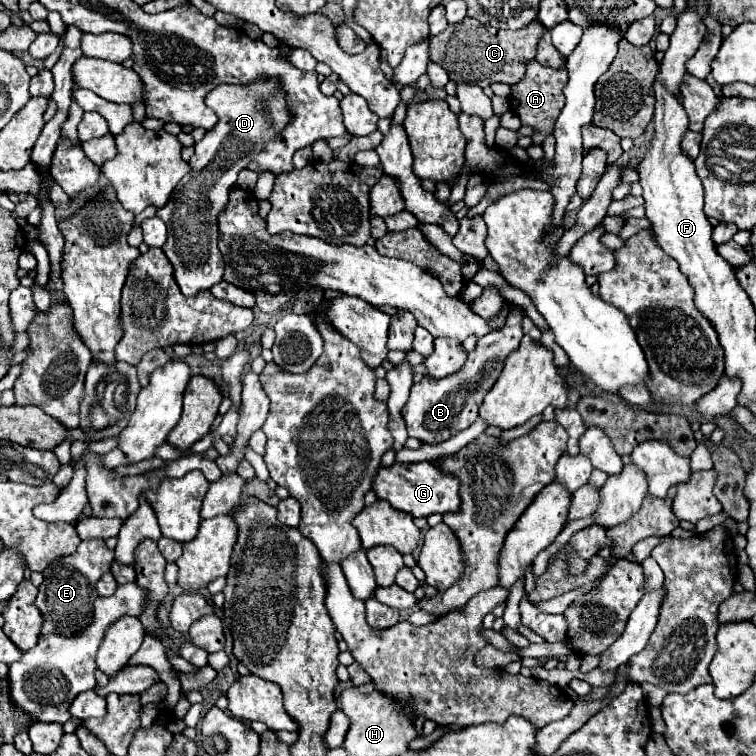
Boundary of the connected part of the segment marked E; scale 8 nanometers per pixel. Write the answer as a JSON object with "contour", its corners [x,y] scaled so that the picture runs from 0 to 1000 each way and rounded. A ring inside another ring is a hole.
{"contour":[[[110,714],[102,722],[102,730],[91,735],[81,735],[70,751],[60,751],[60,767],[52,775],[52,788],[46,794],[49,804],[57,812],[57,831],[54,839],[78,836],[78,839],[102,839],[123,820],[123,796],[128,791],[126,772],[134,765],[134,759],[144,757],[144,749],[149,743],[149,728],[139,722],[139,714]]]}

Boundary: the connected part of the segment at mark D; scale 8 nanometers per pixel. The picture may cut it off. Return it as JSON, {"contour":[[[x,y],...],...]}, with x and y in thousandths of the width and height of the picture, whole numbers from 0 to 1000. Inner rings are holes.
{"contour":[[[340,103],[335,111],[321,114],[292,111],[276,122],[271,135],[287,148],[290,161],[271,177],[269,185],[258,188],[258,204],[250,212],[255,228],[242,233],[221,272],[208,278],[208,286],[224,302],[216,333],[229,349],[231,373],[245,392],[258,392],[261,386],[276,384],[282,376],[292,373],[295,341],[287,328],[287,286],[300,270],[300,259],[311,246],[313,230],[335,214],[335,206],[351,193],[351,185],[361,185],[361,180],[366,180],[366,175],[372,175],[372,169],[382,161],[377,122],[366,116],[366,106]]]}

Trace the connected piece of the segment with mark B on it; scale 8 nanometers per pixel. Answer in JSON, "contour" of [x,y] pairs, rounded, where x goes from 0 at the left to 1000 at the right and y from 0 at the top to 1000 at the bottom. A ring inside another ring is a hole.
{"contour":[[[681,407],[663,437],[647,439],[644,444],[631,450],[628,463],[620,466],[618,479],[599,497],[589,497],[583,503],[573,503],[570,497],[562,497],[557,505],[546,508],[541,529],[530,542],[541,577],[549,577],[562,587],[578,587],[594,582],[599,574],[615,569],[631,556],[639,524],[649,516],[649,508],[655,508],[657,497],[663,495],[665,479],[673,471],[673,466],[679,466],[692,447],[689,423],[692,423],[692,410]]]}

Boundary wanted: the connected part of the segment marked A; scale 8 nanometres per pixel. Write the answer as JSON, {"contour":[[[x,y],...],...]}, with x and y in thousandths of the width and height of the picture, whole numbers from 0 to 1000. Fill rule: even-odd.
{"contour":[[[702,79],[689,108],[676,114],[676,146],[689,156],[692,164],[710,169],[710,177],[705,177],[708,190],[716,190],[718,183],[731,175],[731,164],[734,164],[742,143],[747,140],[747,127],[745,127],[747,106],[750,106],[747,93],[716,87],[710,79]]]}

